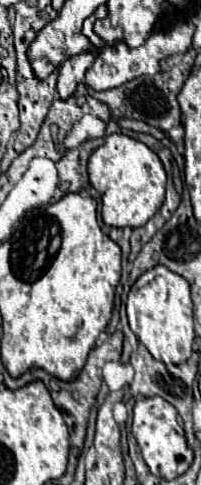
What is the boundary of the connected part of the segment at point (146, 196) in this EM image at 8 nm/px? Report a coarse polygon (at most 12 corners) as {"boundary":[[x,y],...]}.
{"boundary":[[127,135],[89,157],[103,223],[141,227],[163,205],[159,157]]}

